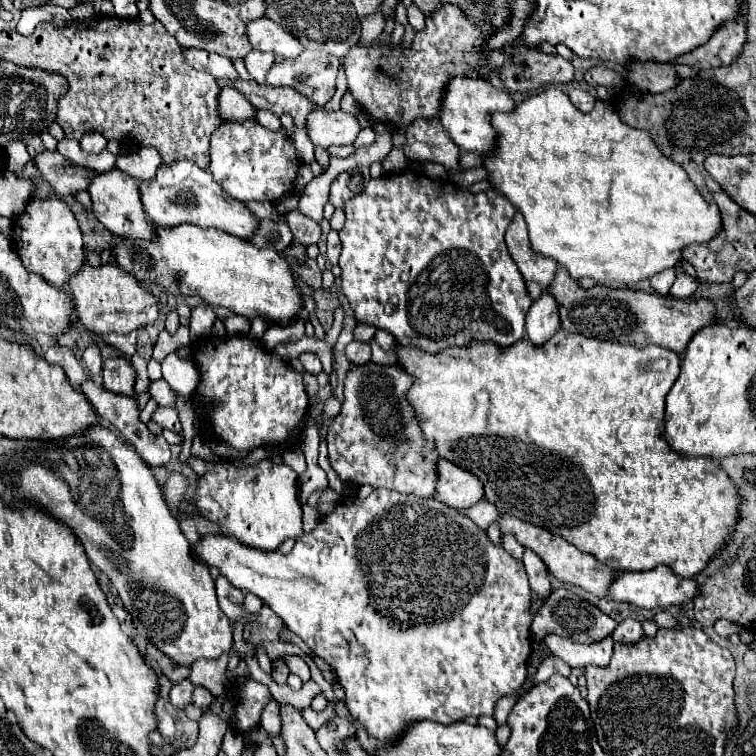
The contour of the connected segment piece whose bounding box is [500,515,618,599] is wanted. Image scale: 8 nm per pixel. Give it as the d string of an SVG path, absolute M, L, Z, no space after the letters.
M504 515L500 519L500 531L512 531L512 535L516 535L516 539L520 539L520 543L532 551L536 551L536 555L540 555L540 559L544 559L548 571L564 581L564 583L572 583L572 585L578 585L586 591L590 591L592 595L596 597L604 597L608 593L608 587L610 583L616 579L618 571L612 571L608 565L600 563L596 557L592 557L590 553L584 553L584 551L578 551L572 543L568 543L566 539L562 539L560 535L552 535L550 531L544 531L536 525L530 525L526 521L520 521L516 517L510 517L510 515Z

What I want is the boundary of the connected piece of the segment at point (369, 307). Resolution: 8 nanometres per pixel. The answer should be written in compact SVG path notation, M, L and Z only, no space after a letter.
M404 169L396 173L384 173L382 177L372 179L362 193L358 193L356 197L348 199L348 203L344 203L344 213L346 213L346 225L340 231L342 253L338 261L342 269L342 275L340 275L342 293L362 323L370 323L370 325L376 325L378 329L386 329L398 339L400 345L414 347L426 353L440 353L448 347L468 347L472 341L492 341L500 347L508 347L524 337L524 317L526 317L528 305L532 305L532 297L528 295L524 277L520 275L504 243L504 231L508 223L512 221L516 209L500 193L496 193L494 189L488 189L482 193L470 193L466 187L458 187L450 181L434 181L426 177L422 171Z

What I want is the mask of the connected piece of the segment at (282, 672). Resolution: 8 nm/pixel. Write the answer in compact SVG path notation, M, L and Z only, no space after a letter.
M282 659L278 661L272 661L272 677L278 681L278 683L286 683L286 677L288 677L288 667Z

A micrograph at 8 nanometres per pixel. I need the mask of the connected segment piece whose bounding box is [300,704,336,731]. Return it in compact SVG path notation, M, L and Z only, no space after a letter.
M328 704L324 711L314 711L312 707L306 707L306 709L302 709L300 711L302 713L302 717L304 717L304 721L316 731L322 723L326 723L329 719L336 715L335 709L331 704Z

